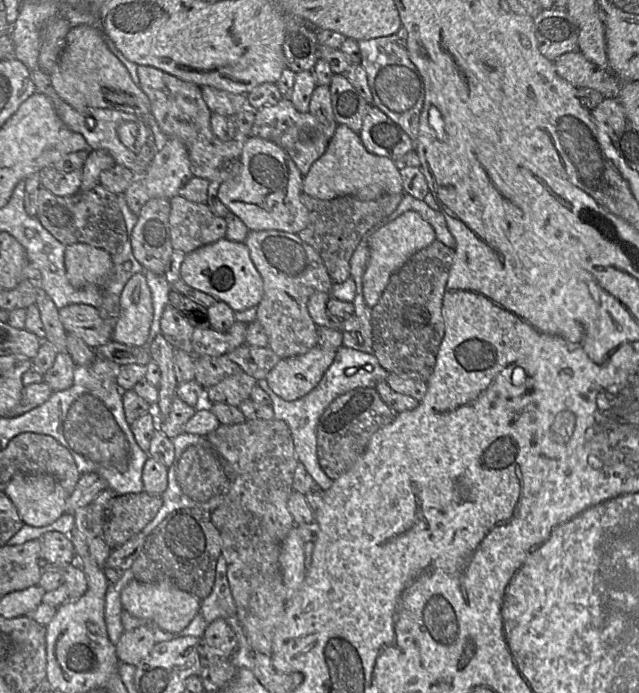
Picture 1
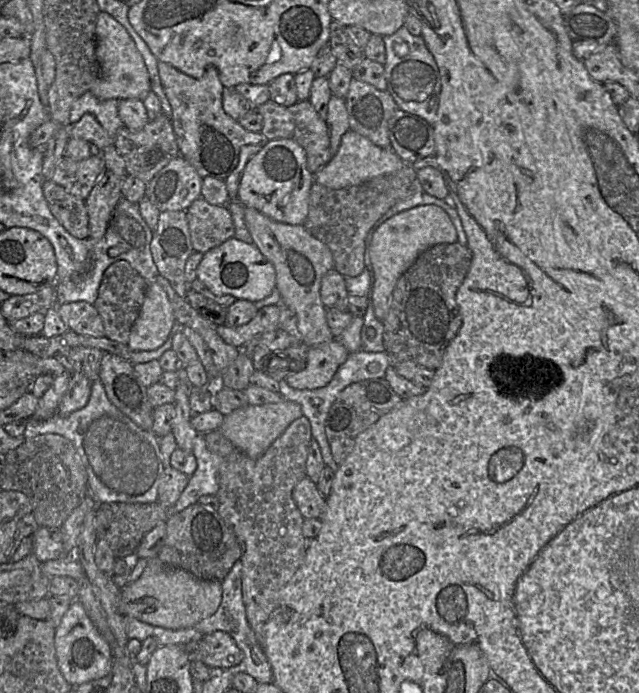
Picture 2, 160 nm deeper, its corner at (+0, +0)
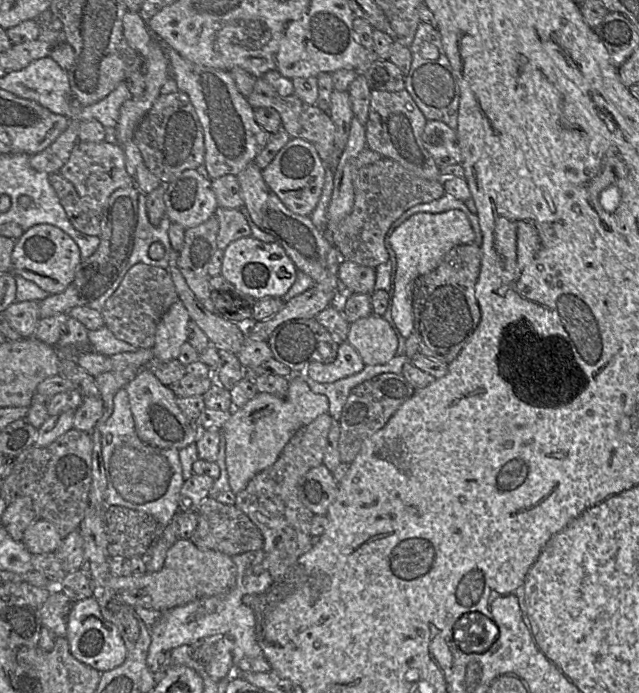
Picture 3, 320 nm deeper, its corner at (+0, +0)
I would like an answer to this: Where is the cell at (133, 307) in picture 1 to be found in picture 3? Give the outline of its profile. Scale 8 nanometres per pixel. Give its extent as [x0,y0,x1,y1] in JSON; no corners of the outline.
[151,300,189,362]

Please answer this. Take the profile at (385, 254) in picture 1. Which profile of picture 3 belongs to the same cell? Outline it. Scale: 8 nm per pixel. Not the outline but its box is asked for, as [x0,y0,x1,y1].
[384,210,475,338]

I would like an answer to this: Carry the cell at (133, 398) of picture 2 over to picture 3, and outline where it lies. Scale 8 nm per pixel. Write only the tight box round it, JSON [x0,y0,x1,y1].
[124,368,200,450]

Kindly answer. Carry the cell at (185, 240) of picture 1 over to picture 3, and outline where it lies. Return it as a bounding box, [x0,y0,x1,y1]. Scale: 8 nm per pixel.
[214,207,251,250]

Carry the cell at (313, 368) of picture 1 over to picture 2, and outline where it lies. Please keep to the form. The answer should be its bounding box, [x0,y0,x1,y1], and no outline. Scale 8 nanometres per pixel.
[284,339,349,390]

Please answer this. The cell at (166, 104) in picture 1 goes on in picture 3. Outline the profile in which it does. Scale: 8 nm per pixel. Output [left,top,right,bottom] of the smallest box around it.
[163,44,271,180]

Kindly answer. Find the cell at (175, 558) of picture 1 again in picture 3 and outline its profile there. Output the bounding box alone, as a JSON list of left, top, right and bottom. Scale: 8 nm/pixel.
[190,497,264,557]

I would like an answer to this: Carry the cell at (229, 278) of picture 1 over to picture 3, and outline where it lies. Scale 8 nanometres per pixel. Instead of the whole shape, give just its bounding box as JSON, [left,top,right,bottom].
[220,237,297,300]

